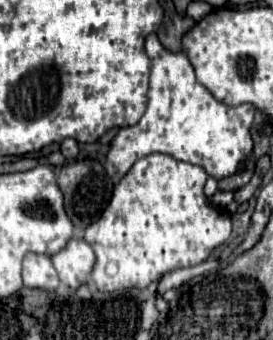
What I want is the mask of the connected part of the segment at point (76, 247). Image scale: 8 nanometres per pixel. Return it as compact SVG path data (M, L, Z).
M70 239L68 247L64 247L60 255L52 255L52 263L60 281L72 289L78 289L80 285L88 283L96 255L84 239Z

